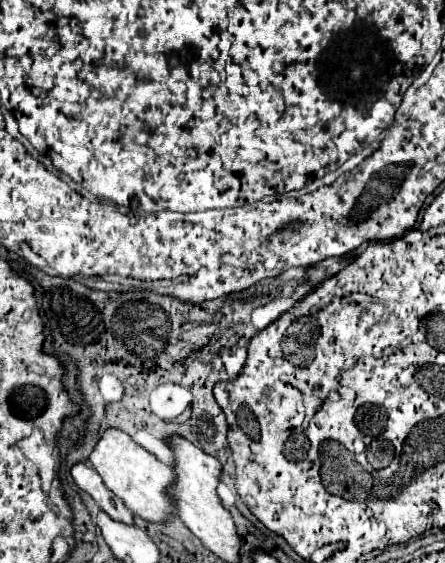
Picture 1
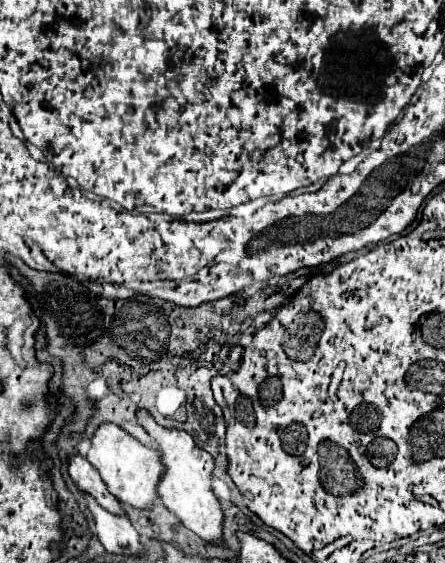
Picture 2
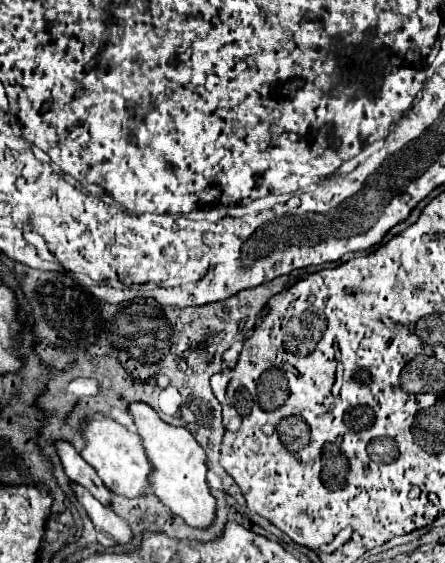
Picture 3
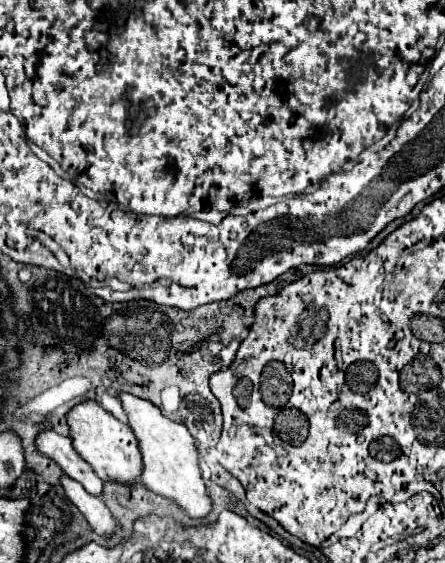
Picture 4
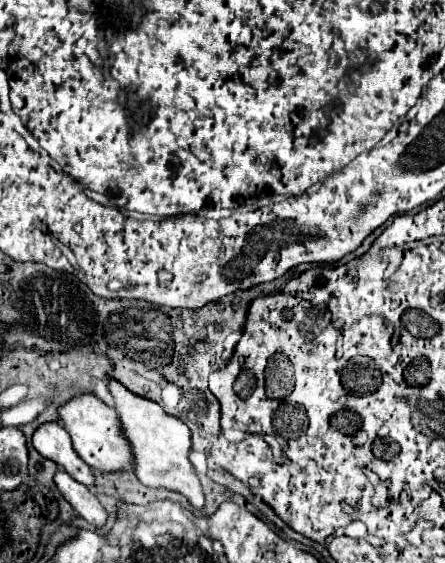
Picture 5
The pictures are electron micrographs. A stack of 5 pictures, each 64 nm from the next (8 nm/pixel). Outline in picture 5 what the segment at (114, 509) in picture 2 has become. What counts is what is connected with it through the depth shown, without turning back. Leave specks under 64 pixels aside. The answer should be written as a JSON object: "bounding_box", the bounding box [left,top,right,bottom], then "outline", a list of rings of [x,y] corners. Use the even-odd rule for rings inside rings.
{"bounding_box":[32,422,94,488],"outline":[[[46,422],[42,424],[32,438],[34,448],[48,460],[56,462],[58,466],[62,466],[62,470],[66,470],[74,480],[78,480],[80,484],[92,488],[94,486],[94,472],[92,468],[88,468],[82,458],[74,452],[72,448],[72,440],[68,438],[68,432],[62,430],[56,422]]]}

